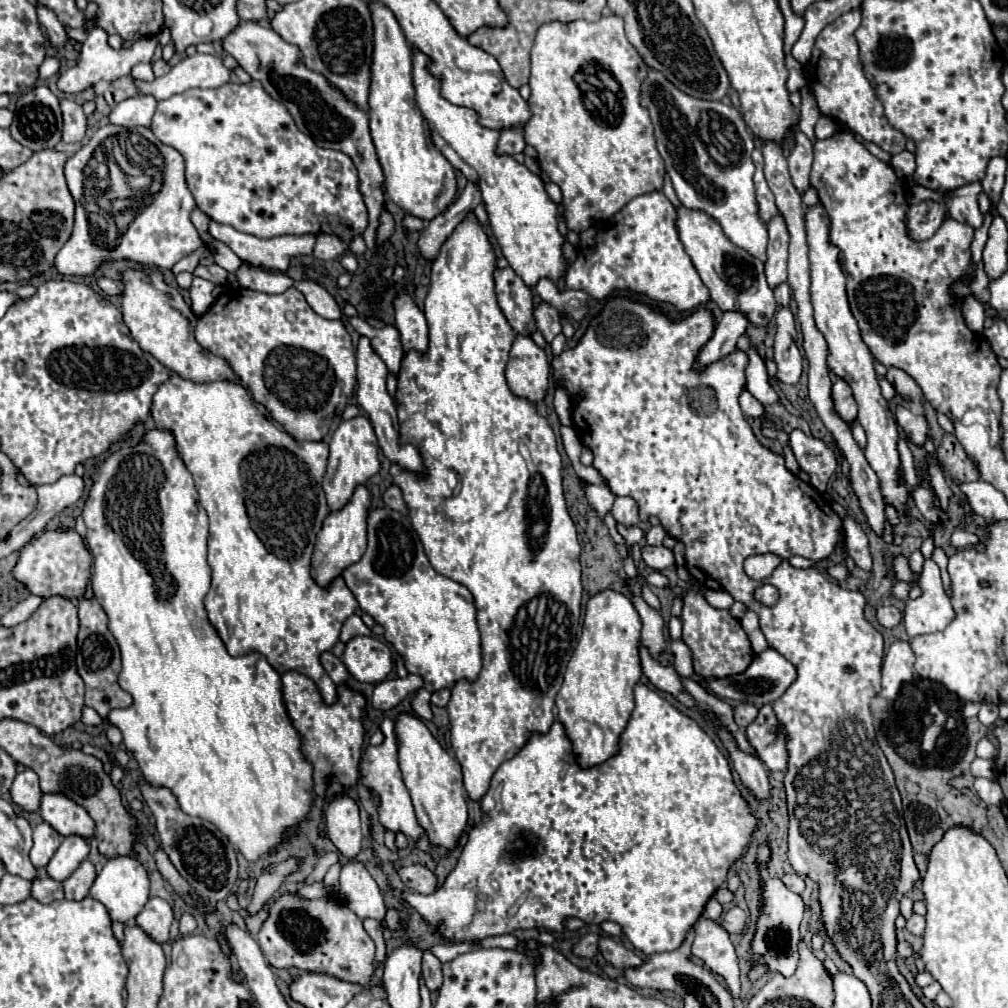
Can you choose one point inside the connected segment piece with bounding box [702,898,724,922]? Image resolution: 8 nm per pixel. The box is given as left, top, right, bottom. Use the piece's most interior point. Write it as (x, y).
(713, 911)

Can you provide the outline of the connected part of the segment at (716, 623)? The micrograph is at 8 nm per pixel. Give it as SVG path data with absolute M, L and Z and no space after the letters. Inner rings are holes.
M706 588L700 590L688 590L684 594L684 608L682 608L682 640L690 646L694 656L694 672L706 680L726 678L742 674L754 656L754 650L750 646L750 638L744 632L740 620L732 618L730 610L718 610L710 606L704 598Z

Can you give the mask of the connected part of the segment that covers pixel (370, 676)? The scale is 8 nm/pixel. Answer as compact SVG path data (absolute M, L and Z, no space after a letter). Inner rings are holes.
M356 636L346 644L342 662L356 680L378 684L392 670L392 652L376 636Z

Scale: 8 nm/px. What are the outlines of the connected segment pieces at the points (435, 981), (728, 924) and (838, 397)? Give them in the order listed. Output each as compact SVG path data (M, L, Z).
M424 950L422 974L430 990L438 990L442 986L442 962L430 950Z
M738 906L730 908L730 910L722 916L722 926L724 926L724 930L730 932L730 934L740 934L740 932L744 930L744 926L746 926L746 912L744 912L742 908L738 908Z
M836 380L832 386L832 394L834 394L834 406L838 406L838 414L842 414L842 418L846 418L846 422L852 422L858 414L856 408L856 400L852 396L852 388L846 380Z

